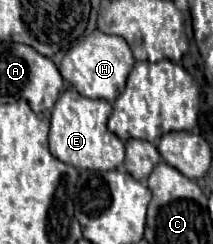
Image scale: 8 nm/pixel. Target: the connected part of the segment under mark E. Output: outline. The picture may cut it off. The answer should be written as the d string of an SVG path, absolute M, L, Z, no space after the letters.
M68 88L66 92L60 94L58 102L54 104L52 110L52 120L50 120L50 152L66 162L72 164L74 168L80 170L116 170L122 168L124 162L124 142L108 132L106 122L108 116L112 114L112 106L106 100L92 100L86 96L80 96L74 88Z

